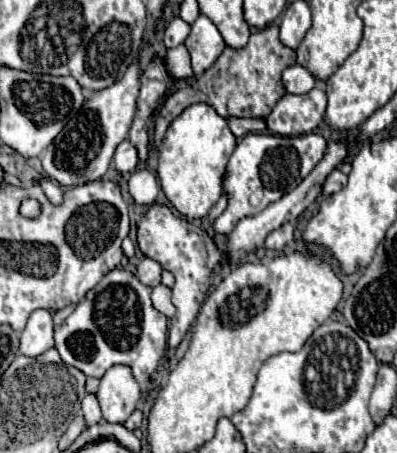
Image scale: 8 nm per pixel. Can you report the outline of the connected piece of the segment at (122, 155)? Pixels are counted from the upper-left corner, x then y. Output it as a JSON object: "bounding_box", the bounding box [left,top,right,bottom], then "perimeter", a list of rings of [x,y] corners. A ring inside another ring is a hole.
{"bounding_box":[112,140,138,174],"perimeter":[[[128,140],[120,142],[116,152],[114,152],[114,158],[112,158],[112,164],[118,172],[126,174],[126,172],[134,172],[134,166],[138,162],[138,156],[136,156],[136,150],[134,146],[130,146]]]}

